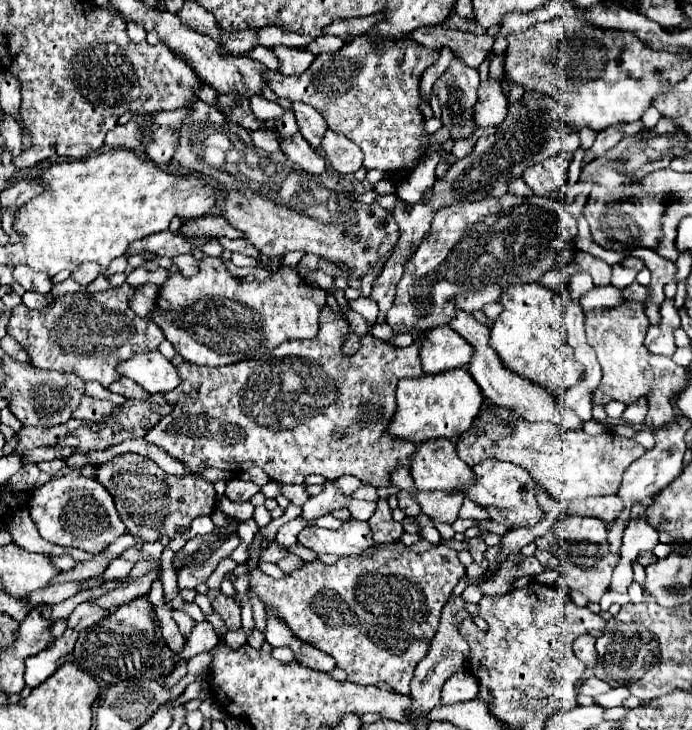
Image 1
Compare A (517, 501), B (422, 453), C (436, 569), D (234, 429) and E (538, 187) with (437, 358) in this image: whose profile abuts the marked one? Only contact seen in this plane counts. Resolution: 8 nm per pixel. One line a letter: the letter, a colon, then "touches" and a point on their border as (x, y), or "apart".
A: apart
B: apart
C: apart
D: touches (419, 353)
E: apart

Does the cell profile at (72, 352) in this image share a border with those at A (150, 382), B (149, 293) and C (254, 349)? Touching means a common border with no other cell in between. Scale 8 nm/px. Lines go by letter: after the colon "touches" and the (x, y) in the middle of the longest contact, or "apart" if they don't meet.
A: touches (130, 357)
B: touches (132, 309)
C: touches (158, 327)

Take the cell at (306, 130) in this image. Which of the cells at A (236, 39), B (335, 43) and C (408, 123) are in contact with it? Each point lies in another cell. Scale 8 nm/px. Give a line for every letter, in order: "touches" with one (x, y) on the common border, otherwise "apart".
A: apart
B: apart
C: touches (315, 110)

